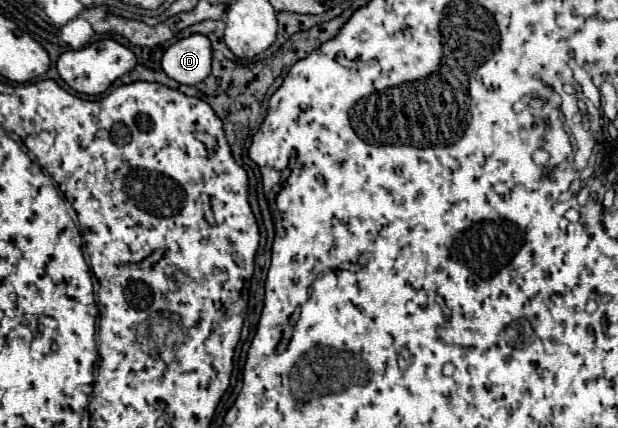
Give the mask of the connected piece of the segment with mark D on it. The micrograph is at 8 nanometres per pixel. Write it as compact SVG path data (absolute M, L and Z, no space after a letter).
M192 34L188 38L172 44L162 56L162 70L178 84L194 86L210 74L212 46L202 34Z

